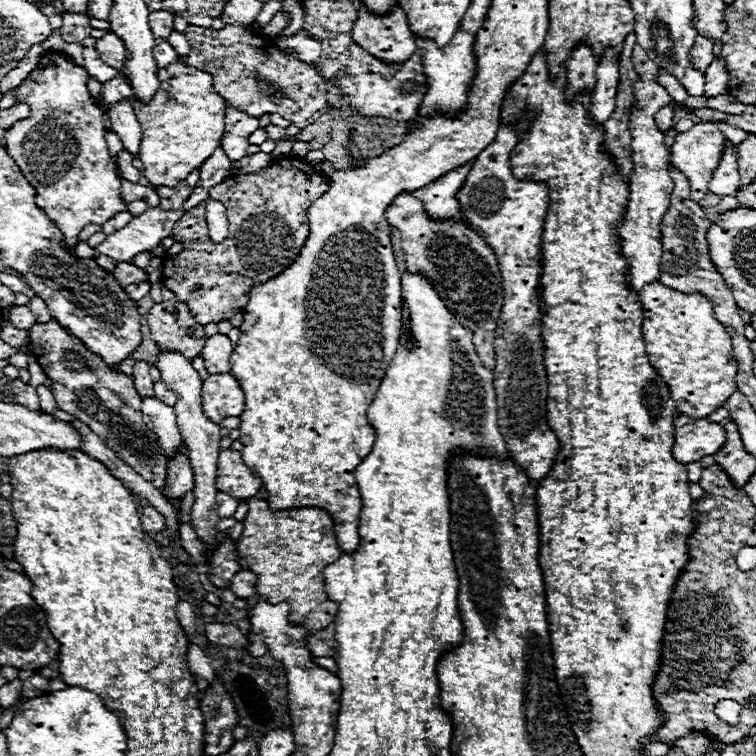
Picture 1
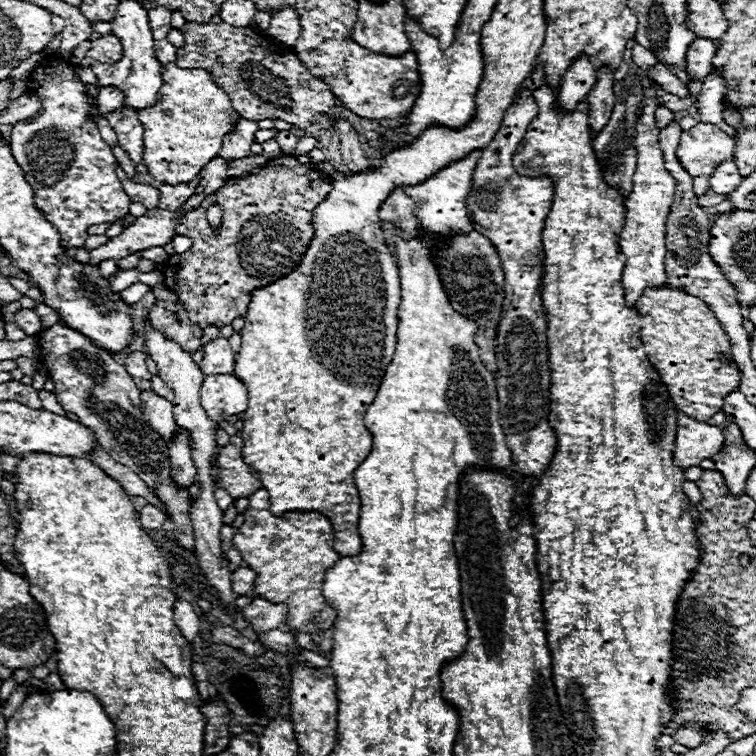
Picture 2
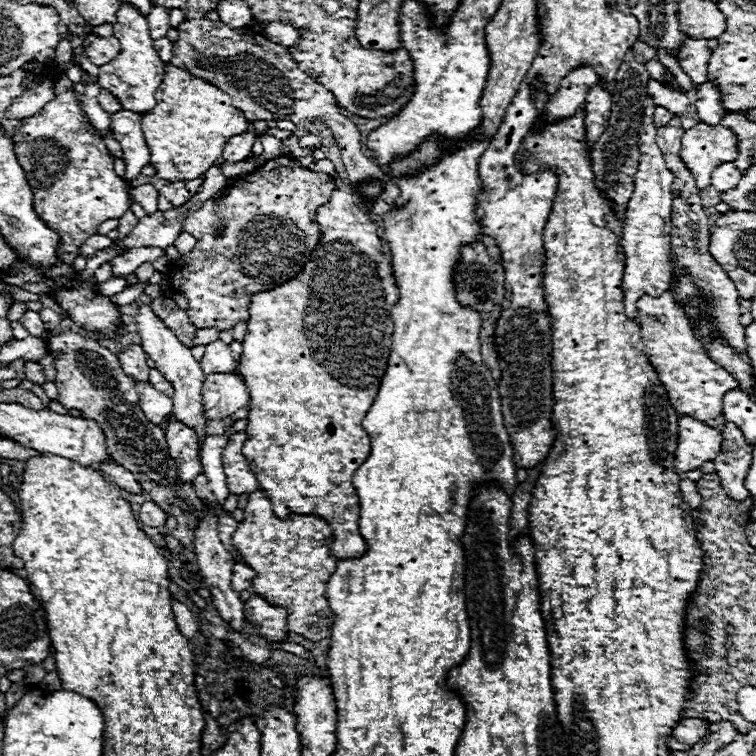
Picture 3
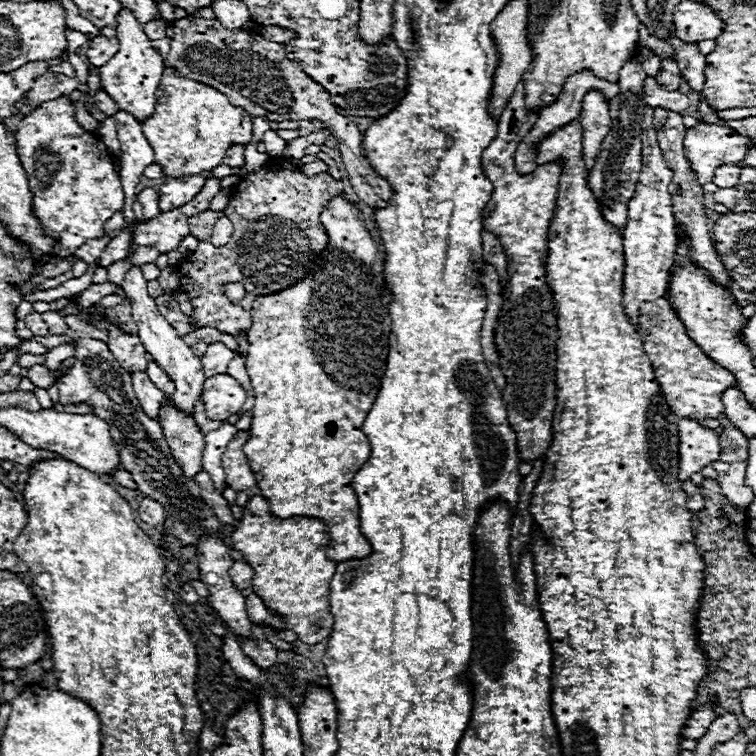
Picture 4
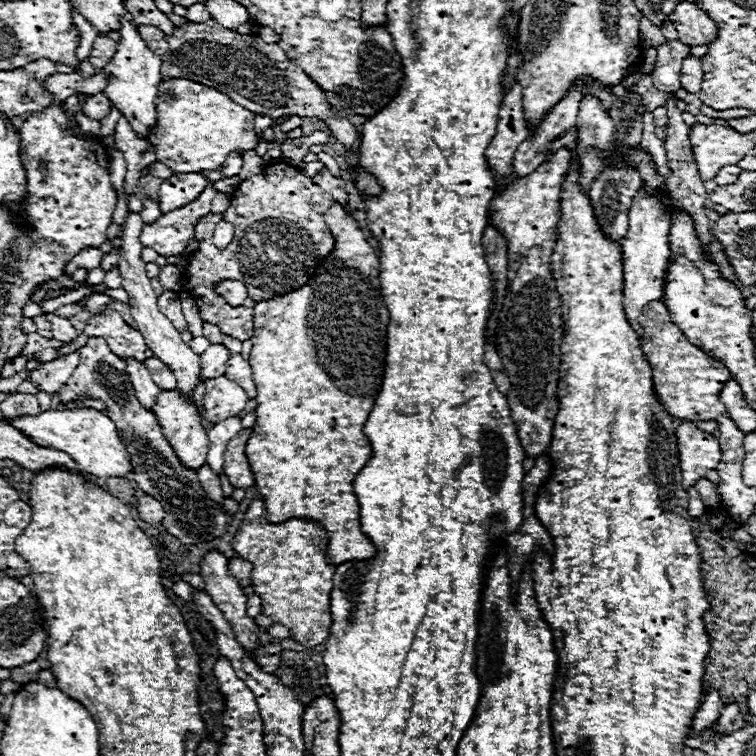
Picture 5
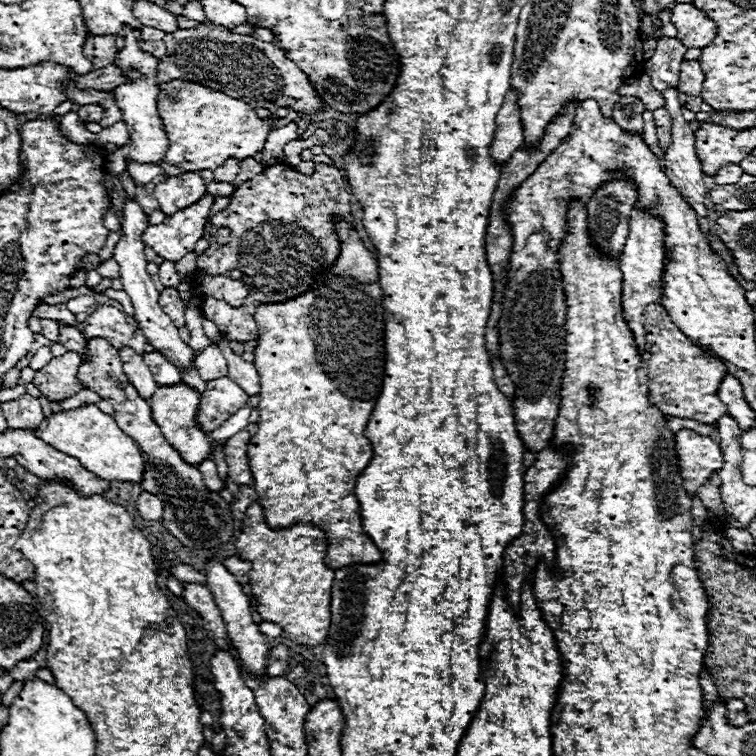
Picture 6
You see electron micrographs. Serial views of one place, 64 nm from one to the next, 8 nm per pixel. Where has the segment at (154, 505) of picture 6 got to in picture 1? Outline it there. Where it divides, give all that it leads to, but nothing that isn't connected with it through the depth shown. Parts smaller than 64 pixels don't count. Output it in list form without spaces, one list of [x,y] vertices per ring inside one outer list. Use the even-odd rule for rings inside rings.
[[[146,506],[142,510],[142,518],[140,520],[142,520],[144,530],[148,530],[148,532],[160,532],[164,528],[164,516],[158,510],[154,510],[152,506]]]

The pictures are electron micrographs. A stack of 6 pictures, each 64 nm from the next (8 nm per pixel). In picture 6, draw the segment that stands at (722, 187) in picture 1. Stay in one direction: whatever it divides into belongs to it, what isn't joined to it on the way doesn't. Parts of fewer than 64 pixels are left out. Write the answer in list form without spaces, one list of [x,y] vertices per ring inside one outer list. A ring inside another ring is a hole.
[[[726,164],[722,166],[716,174],[714,174],[714,180],[716,184],[728,184],[728,182],[738,182],[740,176],[742,176],[742,168],[738,164]]]

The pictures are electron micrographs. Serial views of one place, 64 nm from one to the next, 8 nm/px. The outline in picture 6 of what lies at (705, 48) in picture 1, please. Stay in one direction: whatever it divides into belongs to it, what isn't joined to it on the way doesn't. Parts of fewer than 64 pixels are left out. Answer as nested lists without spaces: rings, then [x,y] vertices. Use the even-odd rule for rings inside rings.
[[[698,60],[682,62],[680,78],[678,78],[678,92],[684,92],[688,96],[700,96],[704,82],[704,72],[700,70]]]

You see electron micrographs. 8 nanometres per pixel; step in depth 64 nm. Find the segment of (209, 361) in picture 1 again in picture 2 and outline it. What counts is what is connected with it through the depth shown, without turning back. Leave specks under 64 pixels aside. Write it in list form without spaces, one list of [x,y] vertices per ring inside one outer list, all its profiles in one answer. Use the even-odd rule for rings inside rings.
[[[216,338],[204,344],[204,360],[200,362],[200,370],[208,374],[234,374],[234,352],[226,338]]]

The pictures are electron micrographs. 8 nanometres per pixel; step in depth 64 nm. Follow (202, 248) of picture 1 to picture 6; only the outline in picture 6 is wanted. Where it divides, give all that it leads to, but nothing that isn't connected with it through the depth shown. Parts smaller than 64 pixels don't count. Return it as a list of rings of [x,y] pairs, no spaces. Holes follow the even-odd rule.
[[[276,164],[270,168],[264,168],[258,176],[244,182],[230,204],[210,218],[212,232],[216,232],[220,226],[230,228],[230,238],[224,246],[216,242],[216,234],[210,238],[210,248],[198,258],[198,270],[206,270],[214,276],[228,276],[234,280],[242,280],[248,288],[248,298],[240,308],[230,306],[224,300],[204,298],[202,302],[202,314],[206,320],[212,320],[222,334],[228,334],[228,340],[236,342],[248,342],[258,338],[258,326],[254,322],[254,312],[260,304],[272,304],[272,302],[286,302],[290,298],[300,296],[302,292],[310,290],[316,278],[330,268],[338,254],[340,254],[340,238],[334,228],[334,218],[346,220],[350,226],[354,226],[354,218],[350,214],[350,194],[346,192],[346,180],[342,178],[340,170],[328,164],[316,164],[314,174],[306,176],[290,168],[288,164]]]

